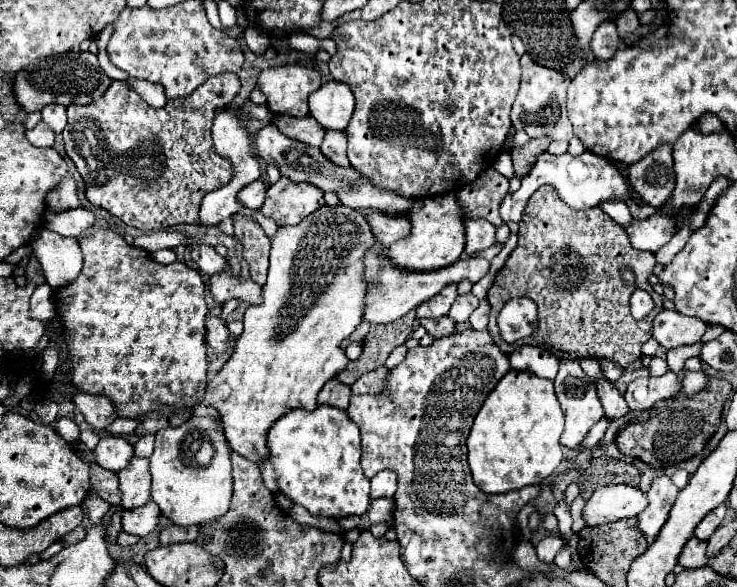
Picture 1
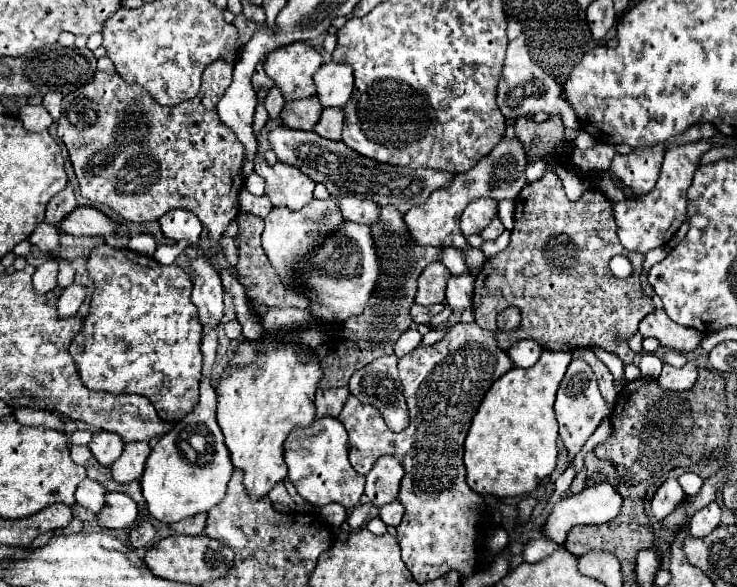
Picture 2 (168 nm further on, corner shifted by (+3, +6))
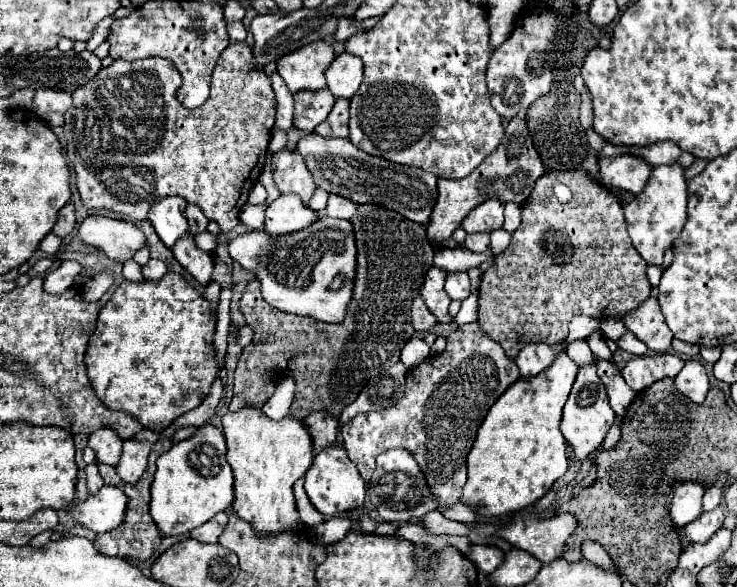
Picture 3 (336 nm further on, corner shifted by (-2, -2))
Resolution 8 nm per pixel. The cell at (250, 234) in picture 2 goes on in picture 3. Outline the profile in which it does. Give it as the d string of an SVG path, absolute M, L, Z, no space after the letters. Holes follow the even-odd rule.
M359 205L357 217L351 219L355 227L355 237L357 237L357 281L355 281L355 295L349 305L347 317L341 325L311 325L307 323L307 317L303 315L293 315L293 313L283 313L261 297L259 289L259 279L251 279L241 295L239 301L239 311L243 313L247 325L253 329L253 341L243 349L239 357L239 365L235 369L235 387L233 387L233 399L229 409L237 411L245 405L265 405L265 401L273 395L275 383L263 381L263 373L267 369L275 369L279 375L275 379L285 375L293 375L297 381L295 389L295 401L291 405L291 413L297 417L307 417L311 411L325 409L333 415L341 415L343 407L347 407L363 385L369 381L371 373L377 373L385 367L391 367L399 361L401 349L405 343L415 335L415 329L411 325L411 301L415 295L419 295L419 289L423 285L423 275L433 267L435 254L434 247L425 233L421 233L425 227L405 219L403 215L395 211L387 211L377 205Z

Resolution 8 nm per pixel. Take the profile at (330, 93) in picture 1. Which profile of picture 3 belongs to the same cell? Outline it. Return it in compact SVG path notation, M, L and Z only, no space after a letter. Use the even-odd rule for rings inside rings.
M343 53L329 65L325 77L327 89L333 93L335 99L351 99L361 85L363 63L359 57Z

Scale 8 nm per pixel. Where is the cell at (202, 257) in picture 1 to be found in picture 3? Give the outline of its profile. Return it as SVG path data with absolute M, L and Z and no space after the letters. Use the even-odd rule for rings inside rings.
M167 197L163 201L159 201L157 205L151 207L149 213L149 221L153 223L159 239L167 245L173 247L175 241L179 241L179 237L189 233L189 223L185 217L185 199L183 197Z

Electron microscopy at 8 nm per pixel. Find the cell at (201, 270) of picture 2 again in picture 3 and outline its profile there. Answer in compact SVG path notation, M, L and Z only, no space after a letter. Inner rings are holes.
M193 235L181 237L175 243L173 255L197 279L197 283L201 287L207 287L213 281L213 277L211 277L213 275L213 259L209 257L209 253L195 247Z

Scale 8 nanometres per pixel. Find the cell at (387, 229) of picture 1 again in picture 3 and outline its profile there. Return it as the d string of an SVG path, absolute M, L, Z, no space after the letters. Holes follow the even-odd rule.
M329 195L329 203L327 203L327 209L325 213L329 217L339 217L339 219L351 219L355 217L357 213L357 205L345 197L339 197L339 195Z

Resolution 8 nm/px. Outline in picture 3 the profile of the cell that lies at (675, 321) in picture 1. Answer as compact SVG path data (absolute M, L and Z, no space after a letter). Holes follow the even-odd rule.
M649 297L645 303L639 305L639 309L635 309L631 315L623 317L623 323L651 351L655 351L655 353L671 351L673 333L667 327L667 323L663 321L663 315L661 315L661 309L659 309L659 303L655 297Z

